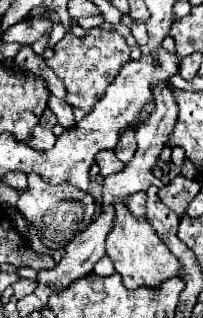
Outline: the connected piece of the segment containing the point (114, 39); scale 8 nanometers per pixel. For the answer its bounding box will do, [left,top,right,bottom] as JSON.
[47,28,131,114]

